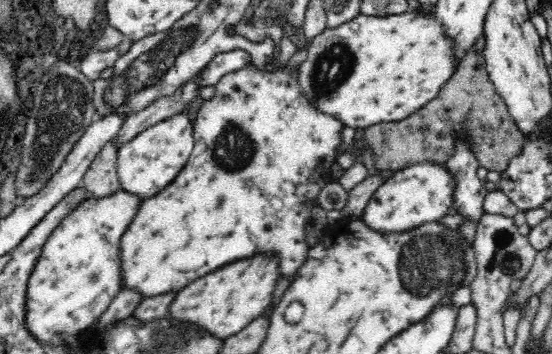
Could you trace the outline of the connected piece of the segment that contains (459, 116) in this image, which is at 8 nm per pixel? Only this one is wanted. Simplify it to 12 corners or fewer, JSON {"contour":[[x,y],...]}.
{"contour":[[472,49],[438,96],[364,129],[376,171],[444,165],[468,139],[502,173],[525,134]]}

